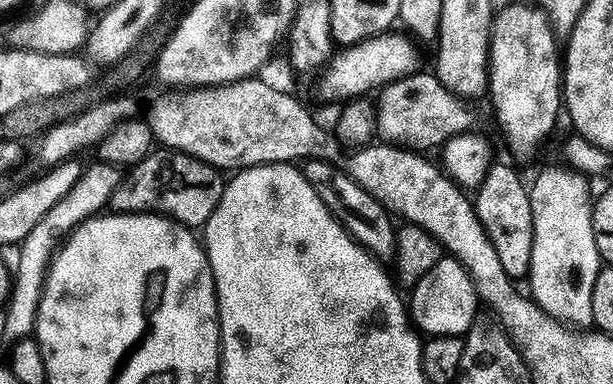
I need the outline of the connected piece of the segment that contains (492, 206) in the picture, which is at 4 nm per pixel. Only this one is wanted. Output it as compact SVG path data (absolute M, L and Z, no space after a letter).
M501 162L495 163L484 178L481 188L477 189L476 207L496 254L500 254L500 266L504 266L511 280L525 281L530 274L533 248L532 202L527 181L522 181L516 169Z

